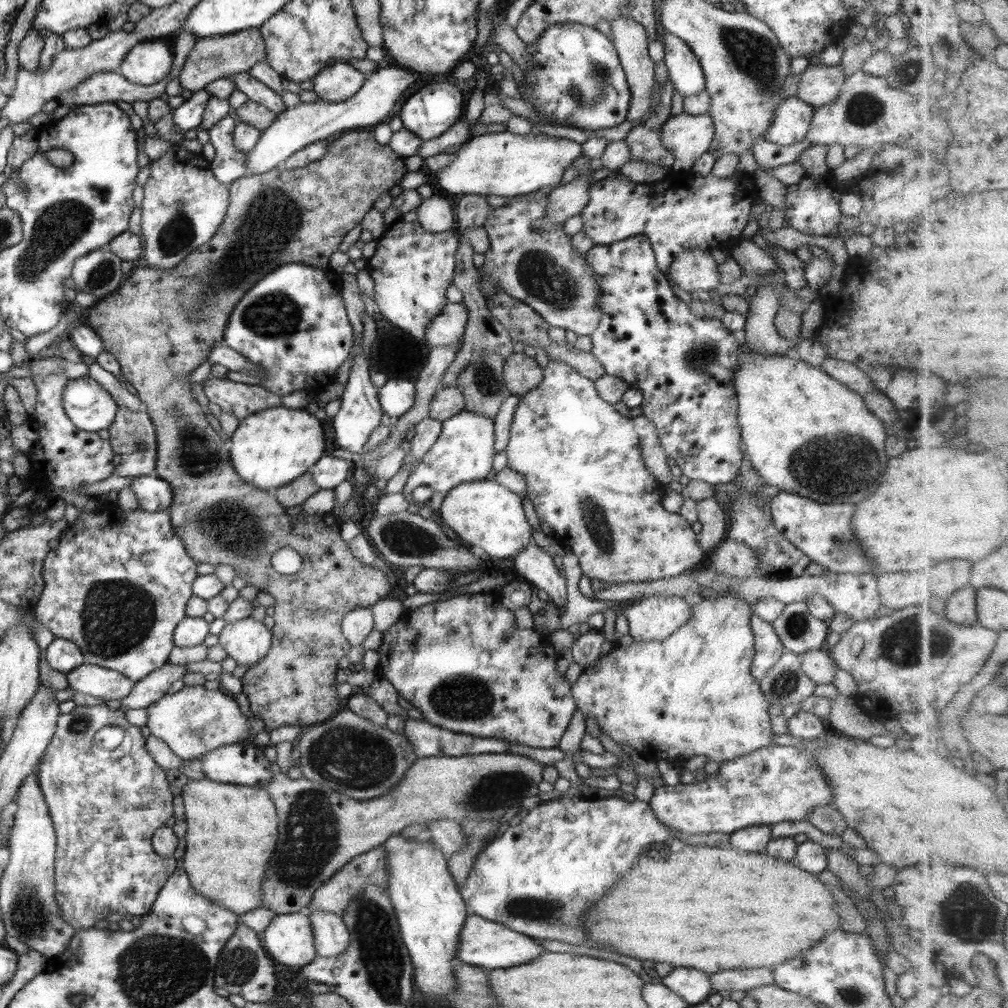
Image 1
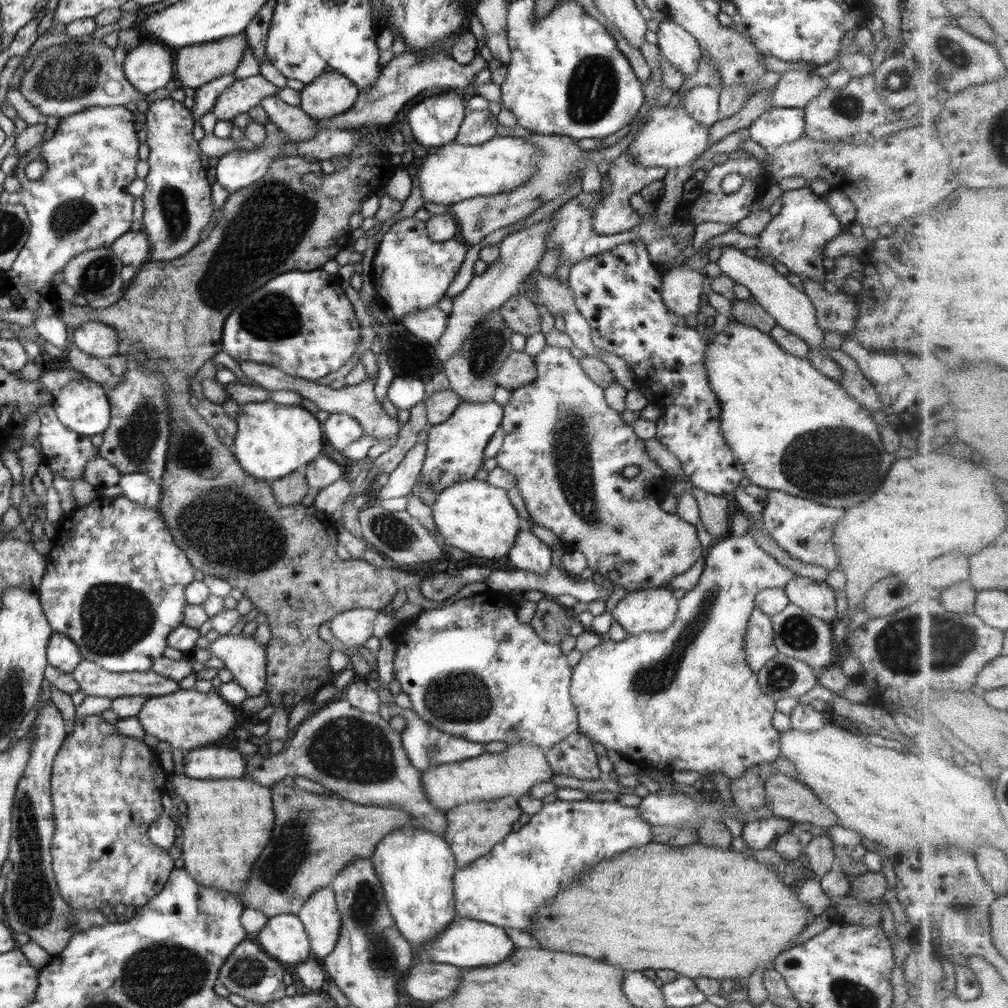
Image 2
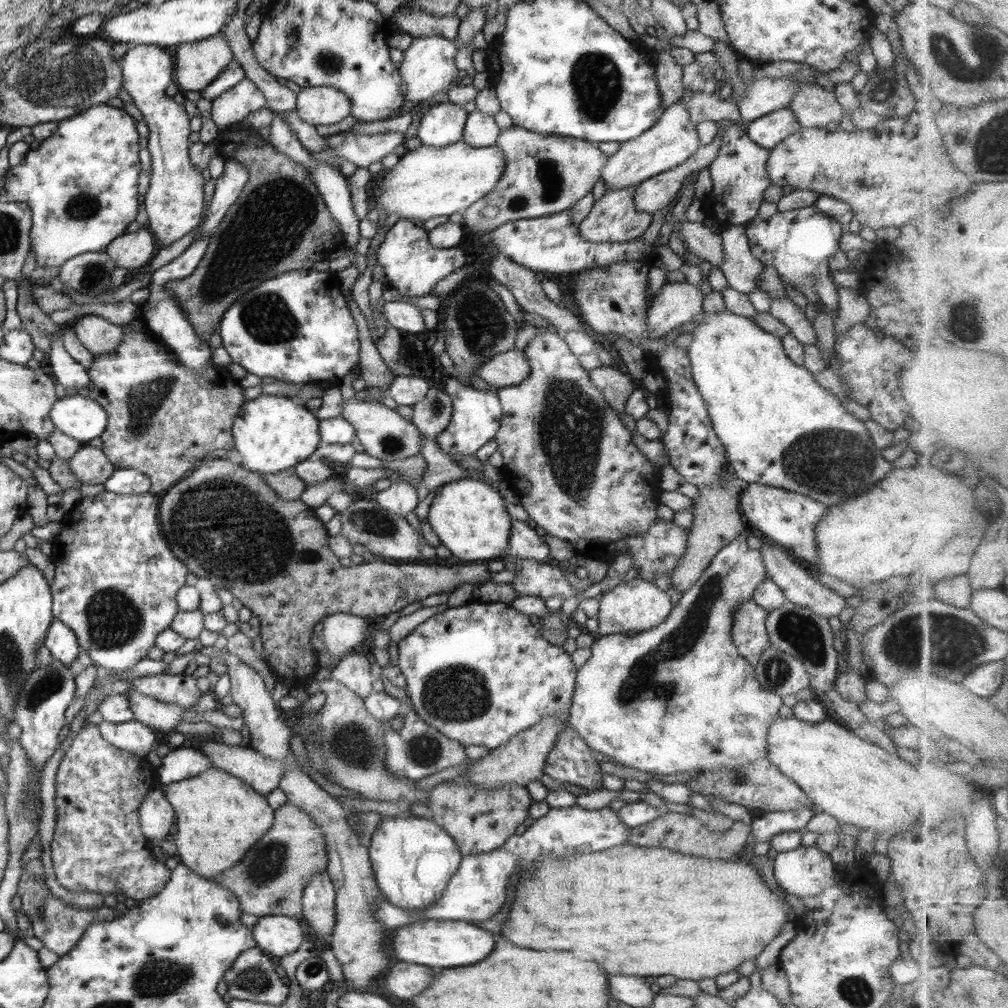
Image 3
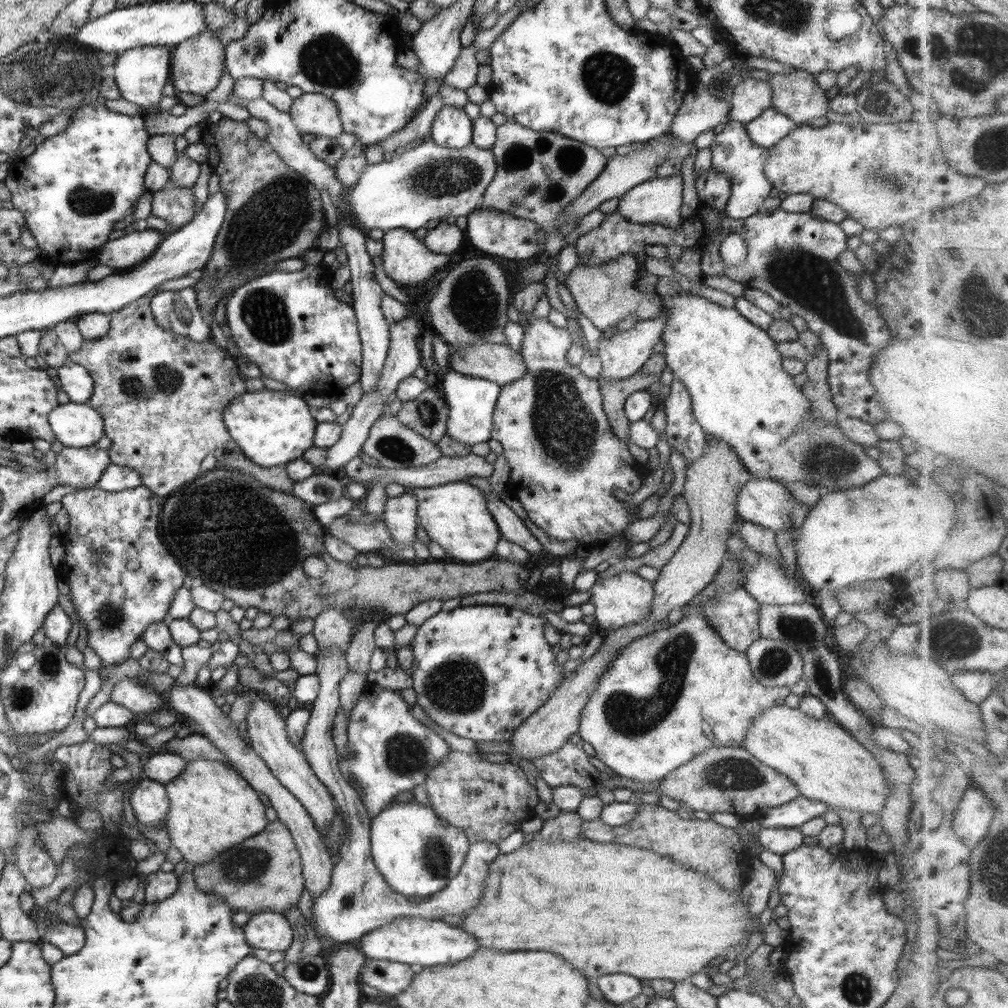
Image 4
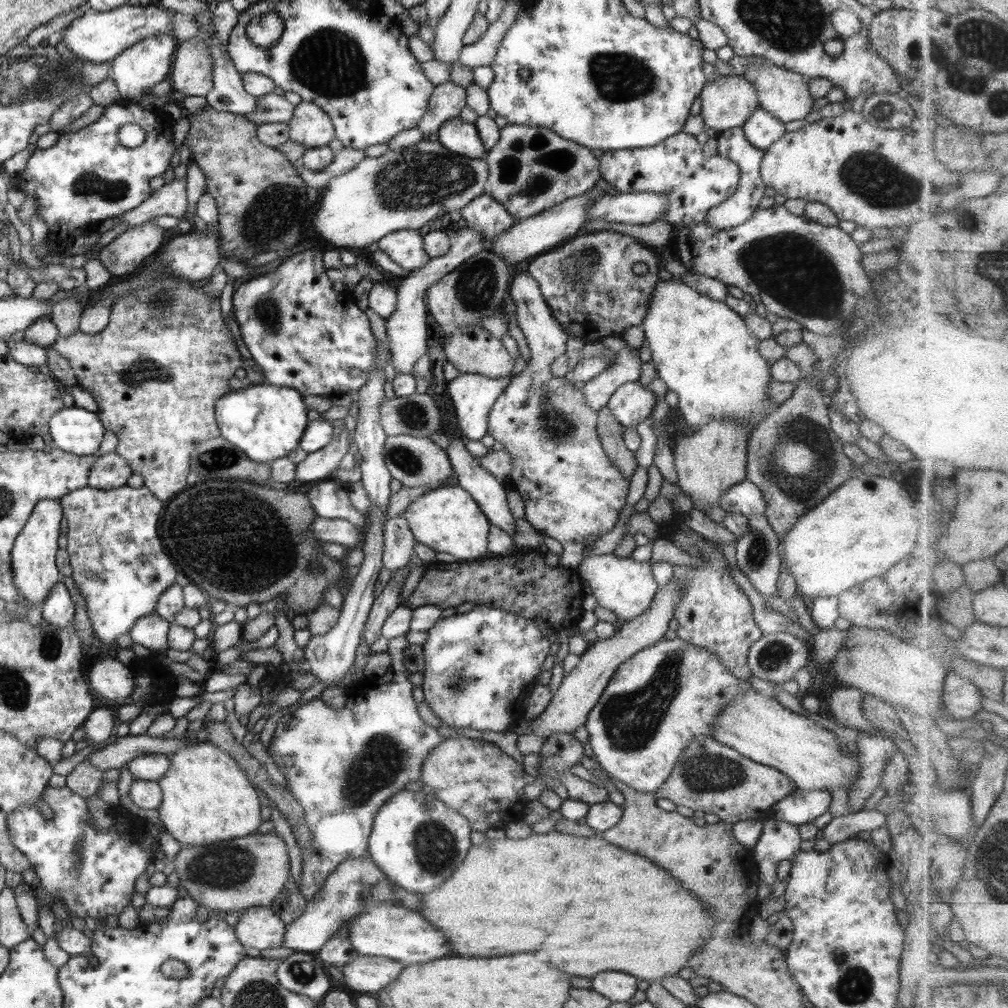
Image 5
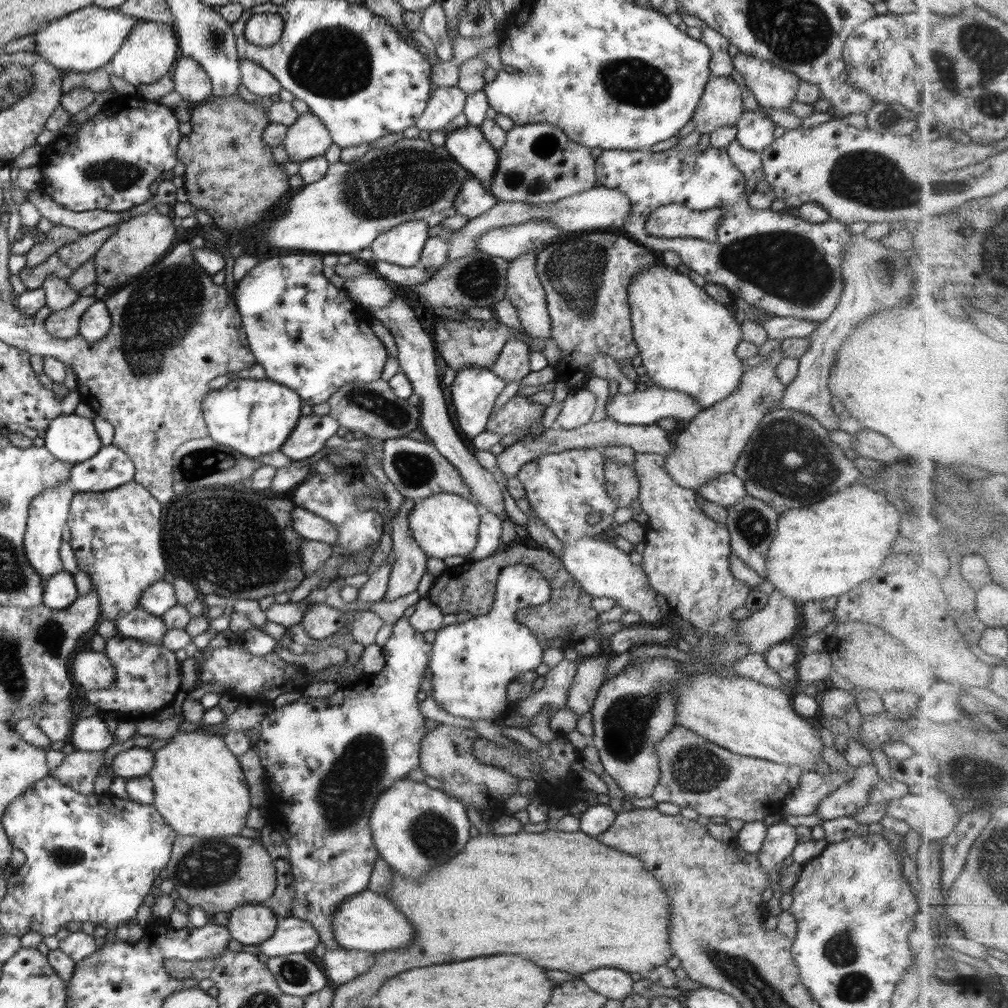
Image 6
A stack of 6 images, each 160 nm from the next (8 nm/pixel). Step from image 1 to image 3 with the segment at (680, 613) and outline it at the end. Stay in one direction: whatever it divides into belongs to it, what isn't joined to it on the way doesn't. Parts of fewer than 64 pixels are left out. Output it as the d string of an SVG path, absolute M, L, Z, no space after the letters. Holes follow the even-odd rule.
M635 578L630 582L620 583L612 590L608 590L600 602L598 620L600 636L606 637L612 634L626 634L630 630L650 630L662 625L672 611L671 594L660 590L654 582Z

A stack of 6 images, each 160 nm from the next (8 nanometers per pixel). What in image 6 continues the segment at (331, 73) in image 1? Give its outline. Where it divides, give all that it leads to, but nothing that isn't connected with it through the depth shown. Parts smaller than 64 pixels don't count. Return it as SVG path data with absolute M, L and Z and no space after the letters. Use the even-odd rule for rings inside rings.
M311 111L298 116L294 125L289 127L283 143L288 162L296 164L323 156L332 144L330 132Z

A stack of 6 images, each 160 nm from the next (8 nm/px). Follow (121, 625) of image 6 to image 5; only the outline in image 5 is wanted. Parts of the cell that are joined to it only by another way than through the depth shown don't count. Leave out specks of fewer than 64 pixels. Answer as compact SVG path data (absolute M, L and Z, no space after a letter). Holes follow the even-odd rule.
M153 613L138 619L129 634L135 644L140 644L152 652L167 654L169 626L170 623Z

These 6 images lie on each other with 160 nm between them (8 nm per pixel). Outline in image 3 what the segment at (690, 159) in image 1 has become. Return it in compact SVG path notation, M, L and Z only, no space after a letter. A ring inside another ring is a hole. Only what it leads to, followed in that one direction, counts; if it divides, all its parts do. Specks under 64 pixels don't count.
M677 101L668 106L662 112L662 116L656 120L656 124L650 130L646 130L642 136L630 142L620 143L618 152L607 159L600 180L605 183L606 189L634 186L684 164L700 148L701 143L696 128L696 124L690 120L690 112L686 110L686 106Z

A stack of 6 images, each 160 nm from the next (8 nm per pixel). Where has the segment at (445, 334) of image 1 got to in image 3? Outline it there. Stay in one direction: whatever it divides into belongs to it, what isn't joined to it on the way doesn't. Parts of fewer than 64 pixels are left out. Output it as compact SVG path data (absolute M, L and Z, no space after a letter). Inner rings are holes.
M404 300L384 301L385 318L404 335L424 332L426 329L420 310L413 303L407 303Z

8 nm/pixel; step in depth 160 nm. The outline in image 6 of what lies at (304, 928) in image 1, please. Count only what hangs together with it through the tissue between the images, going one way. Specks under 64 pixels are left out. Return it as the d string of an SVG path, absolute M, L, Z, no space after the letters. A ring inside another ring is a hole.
M246 903L229 911L228 927L232 940L258 945L275 933L278 918L267 904Z

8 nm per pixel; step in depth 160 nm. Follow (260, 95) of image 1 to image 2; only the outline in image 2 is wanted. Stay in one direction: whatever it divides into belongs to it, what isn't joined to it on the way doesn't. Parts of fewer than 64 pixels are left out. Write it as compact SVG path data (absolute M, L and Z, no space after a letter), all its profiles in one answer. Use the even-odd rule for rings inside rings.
M276 95L264 98L261 108L268 114L269 121L274 123L280 132L286 132L294 143L311 140L320 131L318 120L312 119L299 107L278 100Z

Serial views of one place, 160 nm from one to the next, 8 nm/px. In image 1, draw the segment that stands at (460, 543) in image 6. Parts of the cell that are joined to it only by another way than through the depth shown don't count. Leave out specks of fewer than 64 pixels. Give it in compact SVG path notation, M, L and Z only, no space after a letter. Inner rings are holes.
M484 479L474 482L464 482L455 486L443 498L439 513L442 520L462 538L465 545L475 551L486 552L494 558L515 557L533 542L533 530L522 509L523 498L514 491L498 484L496 479Z

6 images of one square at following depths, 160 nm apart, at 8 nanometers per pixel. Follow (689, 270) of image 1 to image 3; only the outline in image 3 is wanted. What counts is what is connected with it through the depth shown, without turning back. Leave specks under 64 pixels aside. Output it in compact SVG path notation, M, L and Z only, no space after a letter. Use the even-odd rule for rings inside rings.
M666 282L660 288L658 294L653 297L650 302L647 312L647 327L649 332L646 332L646 339L657 339L662 335L668 334L675 327L680 327L691 320L696 321L697 318L703 316L703 298L705 295L700 291L698 285L692 285L685 282Z

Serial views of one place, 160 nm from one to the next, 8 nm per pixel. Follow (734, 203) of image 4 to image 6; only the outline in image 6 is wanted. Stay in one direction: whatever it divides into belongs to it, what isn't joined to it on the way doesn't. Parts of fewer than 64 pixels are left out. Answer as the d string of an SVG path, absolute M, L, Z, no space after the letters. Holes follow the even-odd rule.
M736 140L730 143L725 149L726 154L734 162L736 168L744 174L746 180L745 194L749 197L755 191L758 183L761 180L765 180L761 155L757 151L744 148ZM672 203L653 210L644 228L656 238L690 237L715 242L722 217L721 208L698 210Z

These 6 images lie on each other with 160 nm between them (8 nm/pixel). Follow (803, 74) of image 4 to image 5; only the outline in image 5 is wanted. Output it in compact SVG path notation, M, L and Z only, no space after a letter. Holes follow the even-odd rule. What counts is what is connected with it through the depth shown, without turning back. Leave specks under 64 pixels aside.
M762 61L760 63L762 64L752 65L743 75L754 85L759 107L784 123L803 120L812 113L812 105L815 100L810 96L810 90L808 90L809 78L772 63Z

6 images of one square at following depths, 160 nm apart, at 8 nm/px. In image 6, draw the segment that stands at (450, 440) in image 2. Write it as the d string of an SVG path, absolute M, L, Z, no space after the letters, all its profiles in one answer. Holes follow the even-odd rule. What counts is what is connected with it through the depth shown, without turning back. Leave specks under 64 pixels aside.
M470 366L456 372L456 378L454 378L453 384L449 386L452 404L454 404L454 410L456 410L456 422L458 422L458 428L468 438L473 439L482 434L482 431L487 430L487 422L493 412L495 400L505 389L506 384L500 376L496 376L488 368Z

